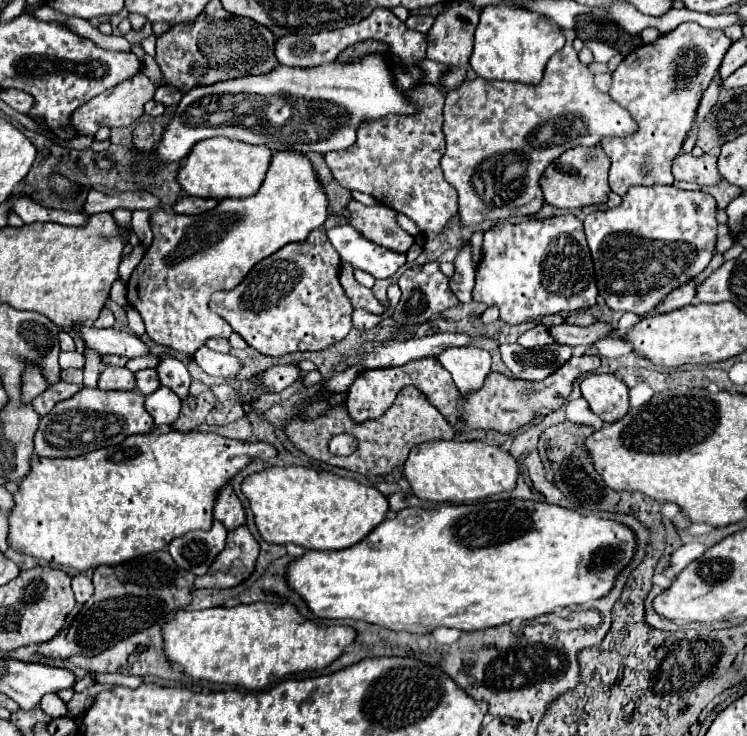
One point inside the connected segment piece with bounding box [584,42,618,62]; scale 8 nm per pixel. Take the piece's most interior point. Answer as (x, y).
(602, 53)

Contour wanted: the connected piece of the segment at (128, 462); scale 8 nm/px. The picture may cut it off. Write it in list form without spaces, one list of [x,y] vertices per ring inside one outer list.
[[[152,430],[148,434],[128,436],[118,446],[88,452],[78,458],[32,458],[32,470],[20,482],[20,490],[14,494],[16,506],[10,512],[8,542],[16,552],[42,558],[58,566],[72,566],[80,572],[108,564],[144,556],[156,550],[166,550],[170,540],[192,532],[212,528],[212,504],[220,488],[244,470],[256,458],[274,458],[276,450],[264,442],[240,442],[210,432],[176,432],[162,434]]]

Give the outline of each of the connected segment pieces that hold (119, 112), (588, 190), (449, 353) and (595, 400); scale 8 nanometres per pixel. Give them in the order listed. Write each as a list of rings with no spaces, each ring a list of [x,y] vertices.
[[[138,72],[136,76],[132,76],[132,80],[126,80],[124,84],[118,84],[116,88],[112,88],[110,92],[104,92],[92,98],[90,102],[86,102],[84,106],[80,106],[72,114],[72,124],[80,134],[96,134],[100,126],[108,126],[108,128],[130,126],[144,114],[144,104],[154,96],[156,90],[158,90],[158,84],[148,80],[142,72]]]
[[[576,146],[566,150],[558,160],[554,160],[544,176],[540,178],[540,186],[544,192],[544,200],[554,208],[584,208],[584,206],[600,206],[608,202],[610,186],[608,186],[608,168],[610,160],[600,146]]]
[[[450,348],[436,358],[444,370],[452,374],[452,380],[460,396],[468,396],[484,386],[490,374],[490,354],[482,348]]]
[[[590,374],[580,382],[582,396],[588,400],[590,410],[604,422],[620,420],[628,408],[628,388],[616,374]]]

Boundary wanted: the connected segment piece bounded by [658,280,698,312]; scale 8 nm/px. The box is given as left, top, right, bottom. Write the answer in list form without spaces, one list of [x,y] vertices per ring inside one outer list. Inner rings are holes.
[[[690,280],[688,284],[684,284],[682,288],[676,288],[672,290],[666,300],[660,304],[658,312],[672,312],[672,310],[678,310],[678,308],[684,308],[688,304],[694,302],[694,296],[696,296],[696,288],[698,288],[698,282]]]

